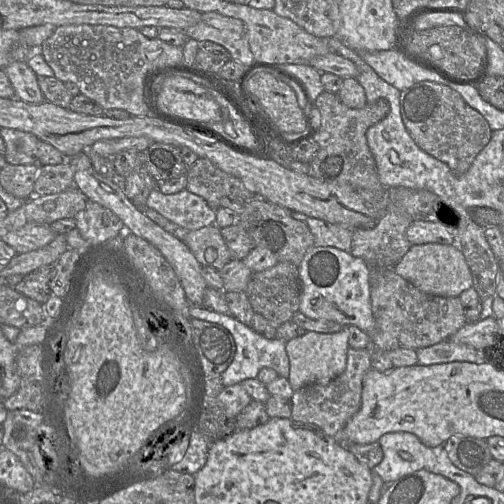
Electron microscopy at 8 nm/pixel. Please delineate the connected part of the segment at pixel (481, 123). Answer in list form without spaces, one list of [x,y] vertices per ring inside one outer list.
[[[424,81],[401,91],[400,112],[404,126],[417,146],[445,163],[456,174],[464,174],[470,168],[477,155],[491,138],[492,130],[485,118],[471,108],[459,93],[443,84]]]

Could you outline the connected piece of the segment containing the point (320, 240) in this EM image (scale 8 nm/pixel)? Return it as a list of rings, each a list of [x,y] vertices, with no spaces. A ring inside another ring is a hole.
[[[290,211],[293,218],[303,221],[309,227],[316,247],[335,247],[350,252],[353,230],[339,224],[331,224],[323,220],[309,217],[297,211]]]

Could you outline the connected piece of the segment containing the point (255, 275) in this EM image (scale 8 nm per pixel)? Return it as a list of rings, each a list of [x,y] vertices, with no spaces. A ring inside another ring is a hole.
[[[278,262],[275,266],[253,272],[245,289],[245,293],[255,313],[261,314],[273,325],[279,326],[299,311],[301,285],[299,267],[291,262]]]

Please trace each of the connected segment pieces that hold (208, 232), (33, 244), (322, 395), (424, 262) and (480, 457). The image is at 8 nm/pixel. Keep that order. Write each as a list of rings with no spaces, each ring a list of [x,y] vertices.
[[[216,225],[188,231],[183,242],[203,267],[220,270],[232,260],[221,229]]]
[[[26,224],[7,233],[1,239],[17,253],[27,253],[48,245],[55,236],[56,234],[47,225]]]
[[[371,349],[347,350],[346,368],[342,374],[327,384],[309,384],[294,391],[291,402],[291,419],[295,422],[313,424],[325,434],[341,442],[341,431],[359,411],[362,401],[363,380],[371,369]]]
[[[427,243],[413,245],[395,266],[394,271],[428,295],[459,297],[462,292],[473,287],[470,269],[462,251],[456,244]]]
[[[453,435],[443,446],[451,462],[473,476],[493,459],[485,439]]]

